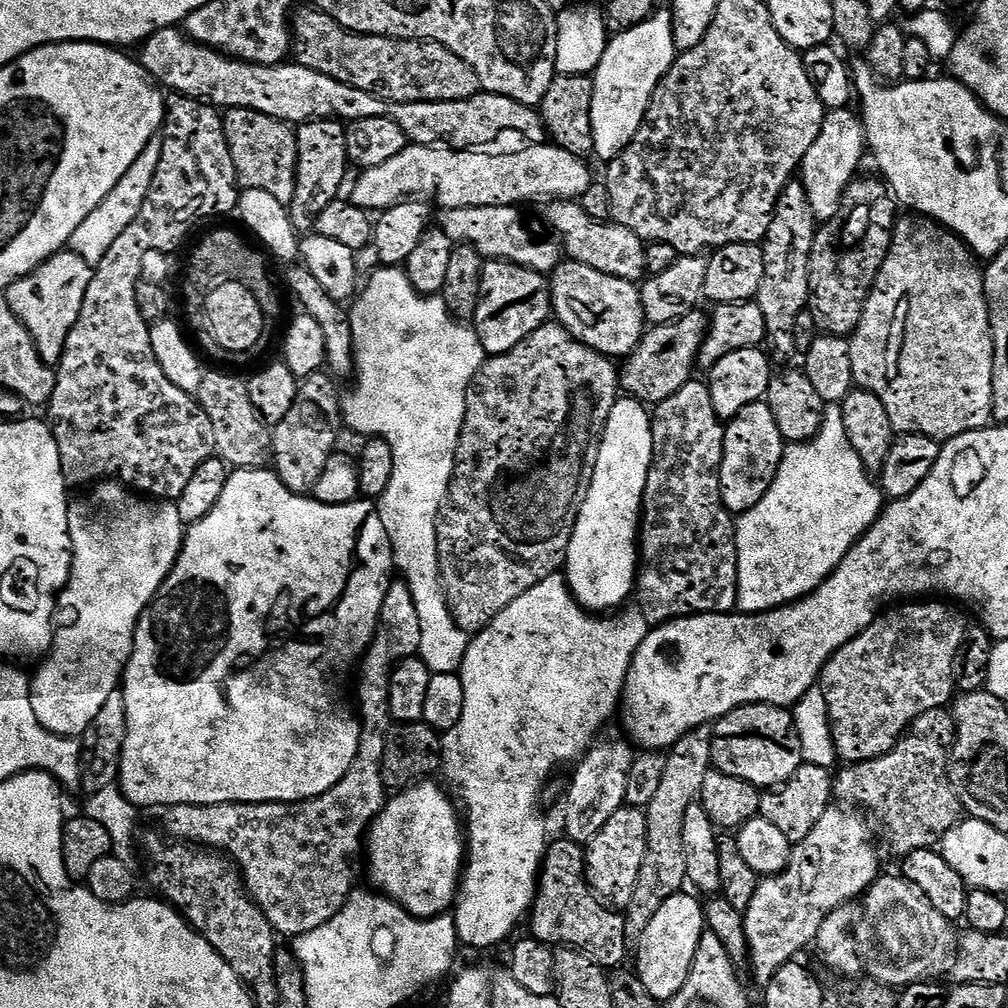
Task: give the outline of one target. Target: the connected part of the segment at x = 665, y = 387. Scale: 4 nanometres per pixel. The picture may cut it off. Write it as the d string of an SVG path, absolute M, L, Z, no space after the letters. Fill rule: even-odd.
M697 310L674 322L653 324L640 339L640 345L621 365L619 378L621 389L633 399L655 406L676 394L682 386L694 378L698 366L702 342L708 333L708 316Z

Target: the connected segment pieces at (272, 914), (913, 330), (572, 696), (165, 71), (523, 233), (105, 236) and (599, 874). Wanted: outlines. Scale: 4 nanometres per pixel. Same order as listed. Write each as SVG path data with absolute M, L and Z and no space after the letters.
M393 582L382 602L380 621L372 645L368 647L358 665L358 754L350 770L346 770L342 782L326 790L326 794L313 800L299 800L296 804L183 804L169 808L163 813L163 831L173 841L213 849L235 862L241 876L244 877L244 887L248 889L249 896L260 907L262 914L266 914L270 926L276 929L281 937L295 938L310 930L318 930L318 926L330 922L330 918L334 918L334 914L342 910L342 906L354 891L352 883L356 880L356 872L352 869L352 859L359 852L361 855L368 830L386 803L386 789L380 763L390 727L390 678L401 660L407 660L408 657L419 653L421 642L422 626L418 626L418 609L414 606L414 594L410 594L407 584Z
M901 215L896 221L896 228L892 231L892 245L886 254L886 262L882 262L882 270L878 270L878 278L864 303L862 318L848 340L852 378L855 387L878 394L878 402L882 402L882 406L886 406L886 414L890 414L893 433L925 436L937 442L947 442L967 432L976 432L979 428L987 428L994 420L992 415L994 342L992 341L988 303L984 293L984 273L981 265L976 265L978 260L972 249L955 232L951 232L937 220L929 220L927 216L904 215Z
M557 574L550 578L542 578L542 582L538 582L538 586L530 586L530 590L526 590L526 594L522 594L522 598L514 598L514 602L510 602L510 606L506 606L506 610L502 610L502 614L498 614L498 618L494 618L494 622L490 622L490 626L486 626L469 639L466 658L458 673L464 687L462 718L458 722L458 726L454 726L454 730L443 733L440 741L442 776L445 776L456 787L455 799L461 805L465 804L465 808L462 808L462 820L466 825L466 859L460 878L460 891L456 894L454 905L456 933L463 947L496 948L519 926L520 919L523 916L525 919L529 915L532 901L536 895L540 865L544 862L544 850L550 843L549 837L544 837L544 816L540 813L539 808L540 795L543 794L548 779L555 774L556 768L562 767L563 764L570 763L569 765L571 765L573 762L579 761L597 739L596 731L611 718L615 708L617 711L622 700L624 680L628 677L628 668L632 664L632 656L638 650L638 646L642 646L642 642L648 637L650 631L650 625L646 622L639 607L632 606L624 611L616 614L621 614L621 616L613 615L611 618L605 618L603 615L593 614L581 608L580 603L573 598L572 592L568 589L567 579L563 575Z
M180 26L163 28L150 34L139 45L138 52L140 64L161 89L202 100L217 110L249 108L270 114L270 118L285 120L293 126L311 120L351 122L358 118L388 116L402 126L402 134L406 134L413 144L457 150L487 149L503 132L528 136L529 145L543 144L546 140L544 119L536 108L514 102L514 98L502 98L502 94L493 92L482 90L478 95L458 102L391 104L389 100L366 94L366 90L358 90L358 86L346 86L346 82L338 82L326 74L318 74L318 70L310 70L295 62L251 64L245 60L233 60L223 52L216 52L192 40Z
M516 206L445 208L439 213L438 227L451 238L453 245L468 244L478 250L478 254L485 260L505 260L535 272L551 274L562 262L561 245L555 239L539 240L524 225L524 216L520 211Z
M153 138L146 146L146 150L142 150L142 154L134 158L134 166L130 166L126 174L122 174L122 182L118 182L118 186L114 186L108 197L82 222L82 226L74 230L70 241L71 251L76 252L87 264L93 266L100 264L102 258L106 258L106 250L114 246L118 234L122 234L122 230L126 230L126 226L130 226L130 222L138 218L138 210L142 210L142 202L146 202L146 194L150 190L150 182L154 182L159 161L160 140Z
M622 807L618 814L611 816L606 826L602 826L598 838L586 845L584 876L588 880L588 887L605 904L617 910L627 909L630 898L634 898L634 886L638 886L638 874L648 853L647 821L645 809Z

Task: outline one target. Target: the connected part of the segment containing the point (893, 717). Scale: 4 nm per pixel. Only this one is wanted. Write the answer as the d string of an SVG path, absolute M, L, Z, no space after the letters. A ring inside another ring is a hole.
M904 602L901 608L889 607L881 611L869 628L862 630L862 634L828 659L821 672L818 687L826 698L832 741L841 761L861 764L885 756L919 716L930 710L948 708L953 703L957 691L954 662L958 650L964 645L969 625L964 624L965 613L951 603L924 603L928 602Z

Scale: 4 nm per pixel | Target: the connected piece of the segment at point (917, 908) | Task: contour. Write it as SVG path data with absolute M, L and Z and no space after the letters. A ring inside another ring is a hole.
M881 875L873 882L863 897L862 903L868 908L876 908L868 920L855 925L854 944L858 956L864 959L864 968L871 979L889 988L903 990L910 984L918 984L929 979L928 976L944 959L949 959L954 948L953 925L922 893L913 888L899 875Z

